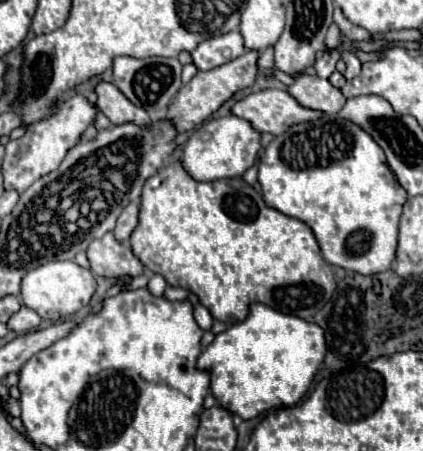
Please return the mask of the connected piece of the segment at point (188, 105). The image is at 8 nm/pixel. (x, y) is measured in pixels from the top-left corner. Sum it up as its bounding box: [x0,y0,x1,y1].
[164,52,258,134]

